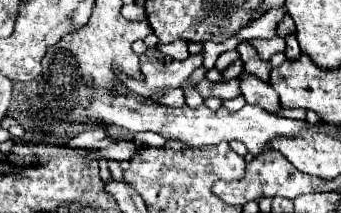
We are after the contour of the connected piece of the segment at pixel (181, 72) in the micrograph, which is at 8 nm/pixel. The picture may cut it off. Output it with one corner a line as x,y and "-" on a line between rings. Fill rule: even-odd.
204,53
190,55
184,61
172,61
172,63
158,63
158,65
156,63
142,63
140,65
140,71
144,75
142,81
134,81
130,77
124,77
120,71
116,71
116,77
128,91
148,99
152,91
166,89
166,87
180,87
190,77
190,73
198,65
202,65
202,61
204,61

